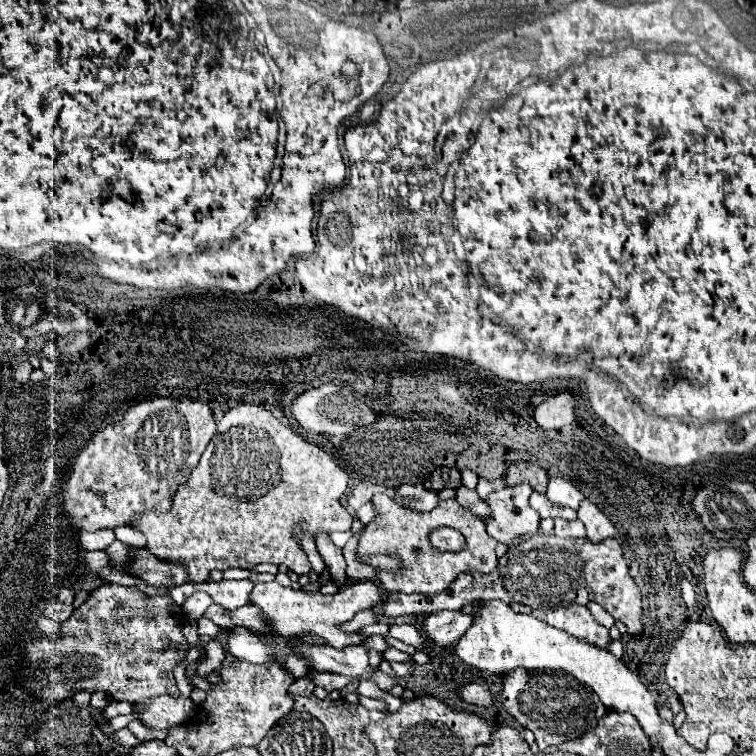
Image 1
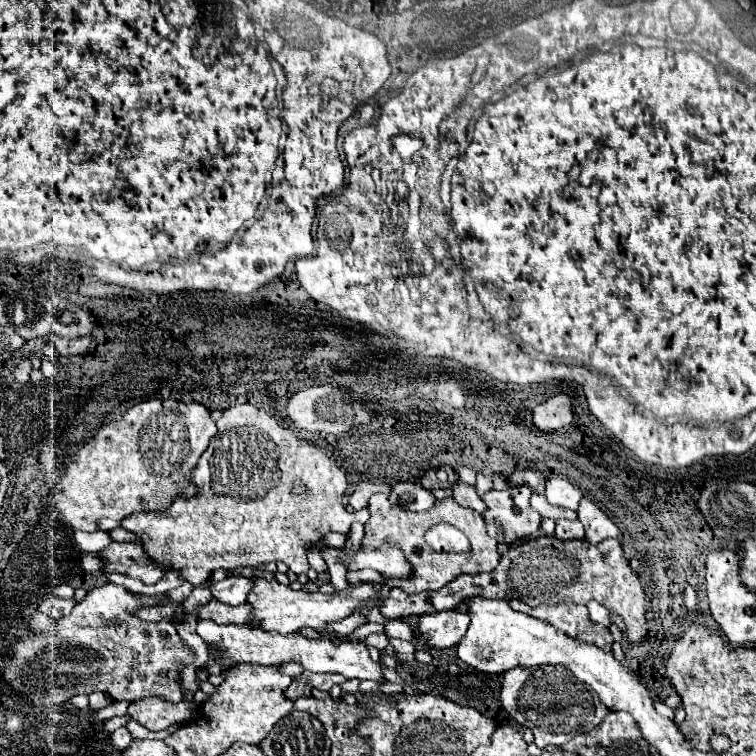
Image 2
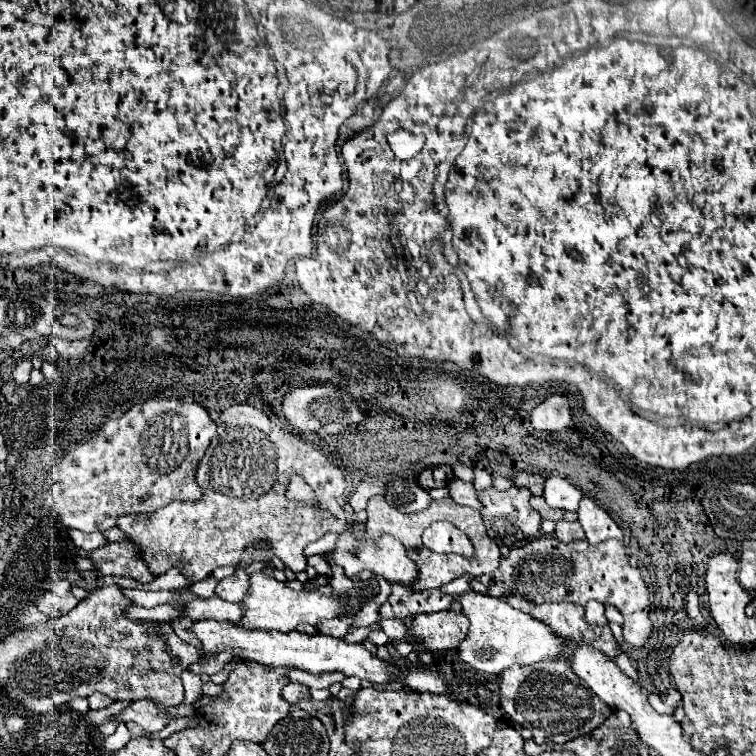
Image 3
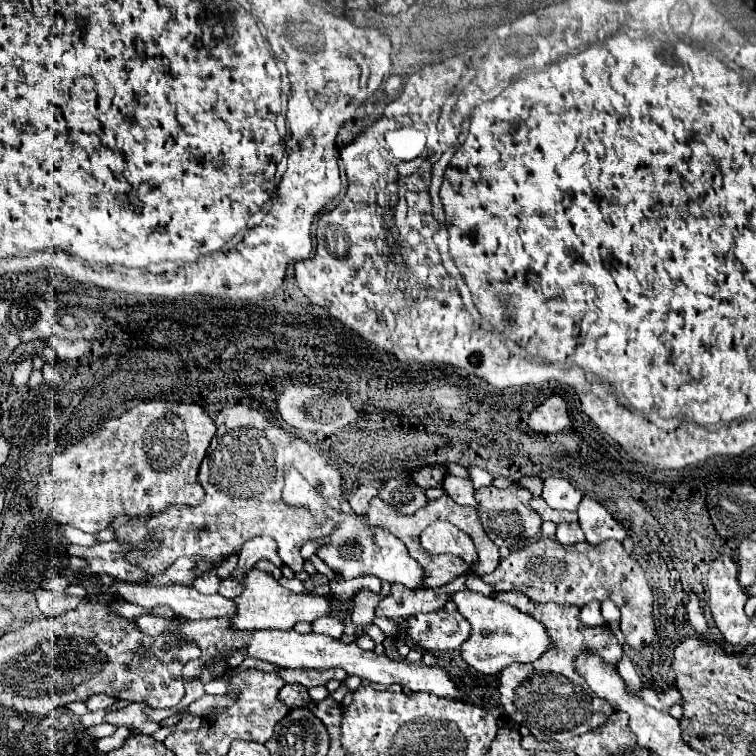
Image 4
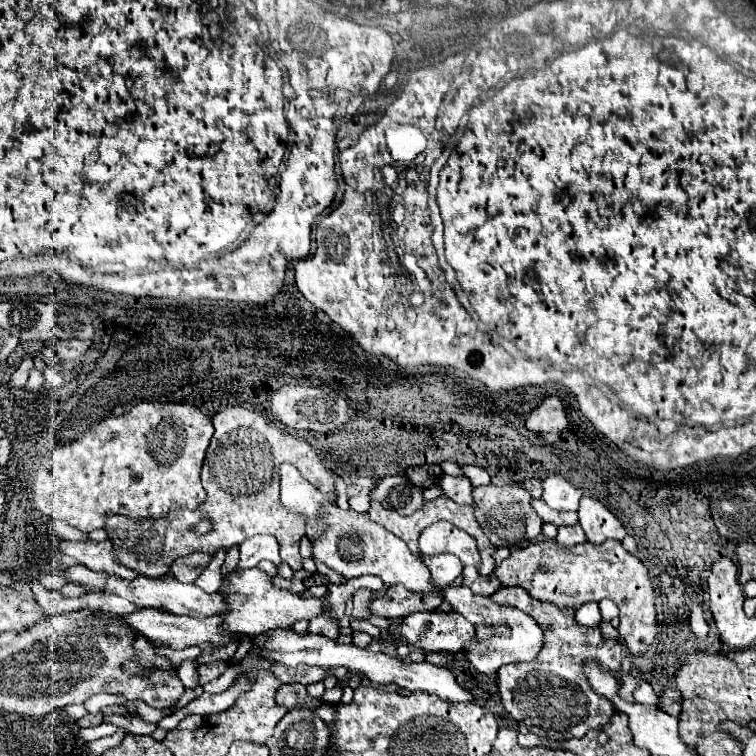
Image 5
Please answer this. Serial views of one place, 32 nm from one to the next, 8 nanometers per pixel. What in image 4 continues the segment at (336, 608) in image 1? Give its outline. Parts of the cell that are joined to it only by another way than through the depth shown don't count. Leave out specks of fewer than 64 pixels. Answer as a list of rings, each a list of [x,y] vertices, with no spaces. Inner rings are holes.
[[[248,570],[244,578],[240,580],[242,594],[234,598],[236,614],[230,618],[230,626],[244,632],[258,632],[258,630],[290,630],[296,622],[312,622],[320,616],[326,616],[332,612],[330,600],[324,596],[304,591],[304,594],[294,594],[286,588],[282,588],[272,576]]]

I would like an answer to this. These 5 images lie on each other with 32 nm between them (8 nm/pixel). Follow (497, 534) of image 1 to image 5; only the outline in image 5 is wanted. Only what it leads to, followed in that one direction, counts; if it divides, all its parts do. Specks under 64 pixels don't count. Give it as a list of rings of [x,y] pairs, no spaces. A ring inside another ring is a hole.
[[[508,484],[508,486],[478,486],[472,490],[474,498],[474,516],[484,528],[484,534],[490,538],[494,546],[506,546],[506,548],[518,548],[518,544],[528,544],[532,540],[538,540],[542,534],[542,518],[534,512],[530,504],[528,490],[522,488],[522,484]]]

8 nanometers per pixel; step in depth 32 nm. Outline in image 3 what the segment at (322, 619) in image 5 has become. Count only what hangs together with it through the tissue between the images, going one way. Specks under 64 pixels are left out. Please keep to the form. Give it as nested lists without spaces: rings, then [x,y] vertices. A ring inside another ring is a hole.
[[[342,616],[342,618],[330,618],[330,620],[322,620],[320,626],[316,626],[316,630],[320,634],[330,634],[334,638],[342,638],[348,628],[352,624],[352,616]]]

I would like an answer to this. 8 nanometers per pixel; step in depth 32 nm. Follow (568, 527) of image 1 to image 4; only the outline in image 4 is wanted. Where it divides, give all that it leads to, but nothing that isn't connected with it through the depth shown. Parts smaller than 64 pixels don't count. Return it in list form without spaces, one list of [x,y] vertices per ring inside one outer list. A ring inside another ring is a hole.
[[[574,522],[574,524],[558,524],[556,540],[560,544],[578,544],[578,542],[584,542],[584,532],[582,532],[578,522]]]

